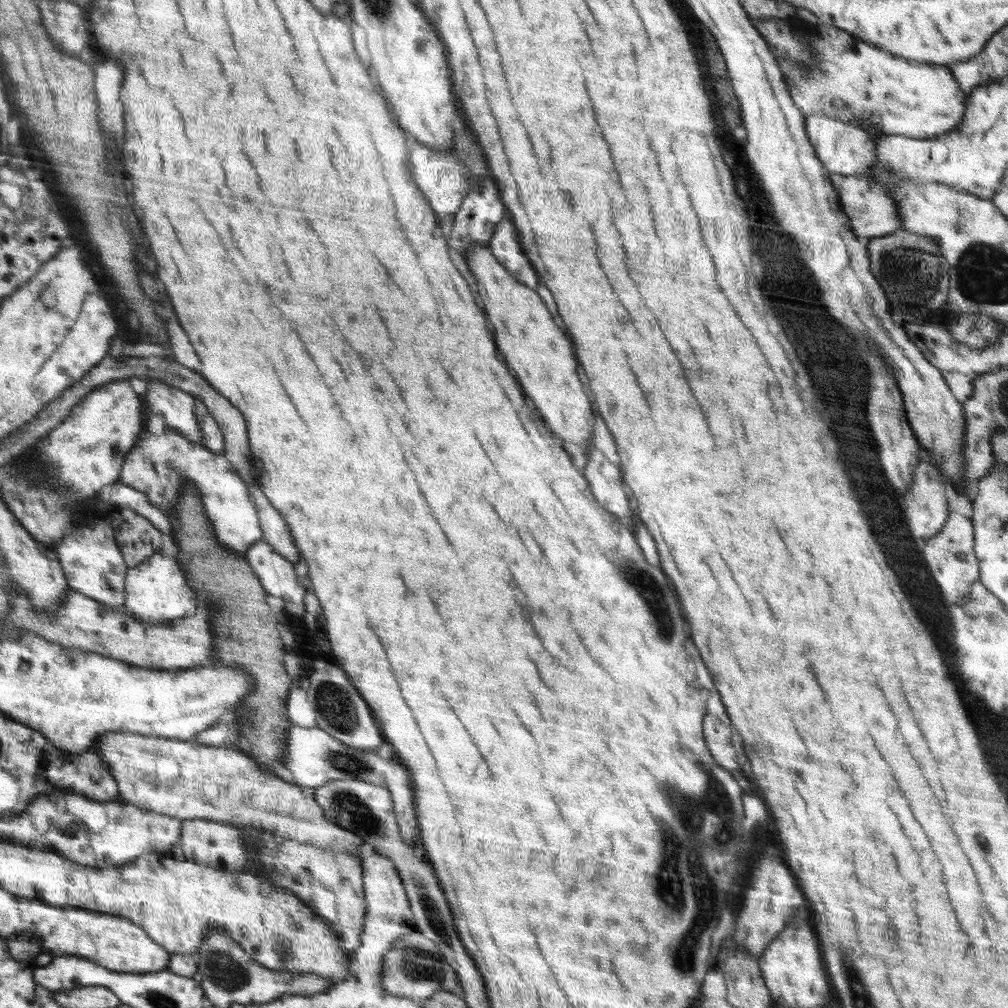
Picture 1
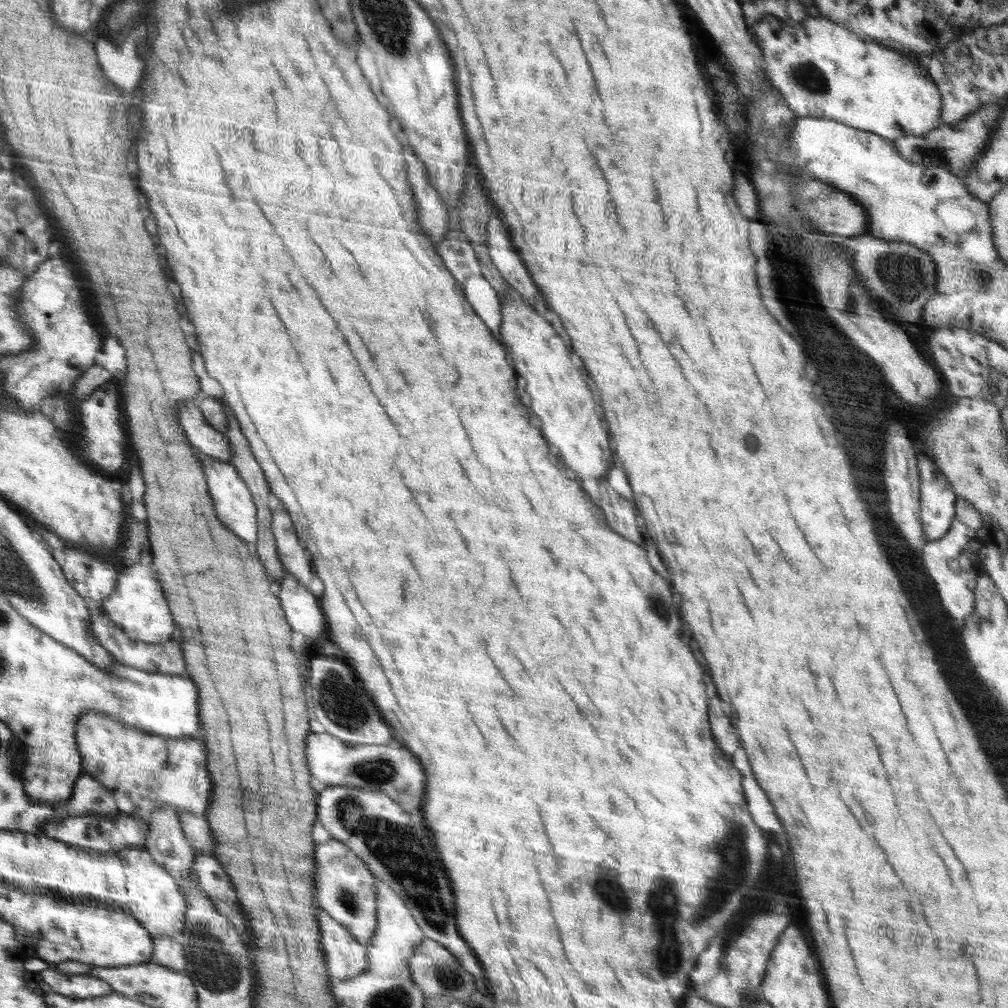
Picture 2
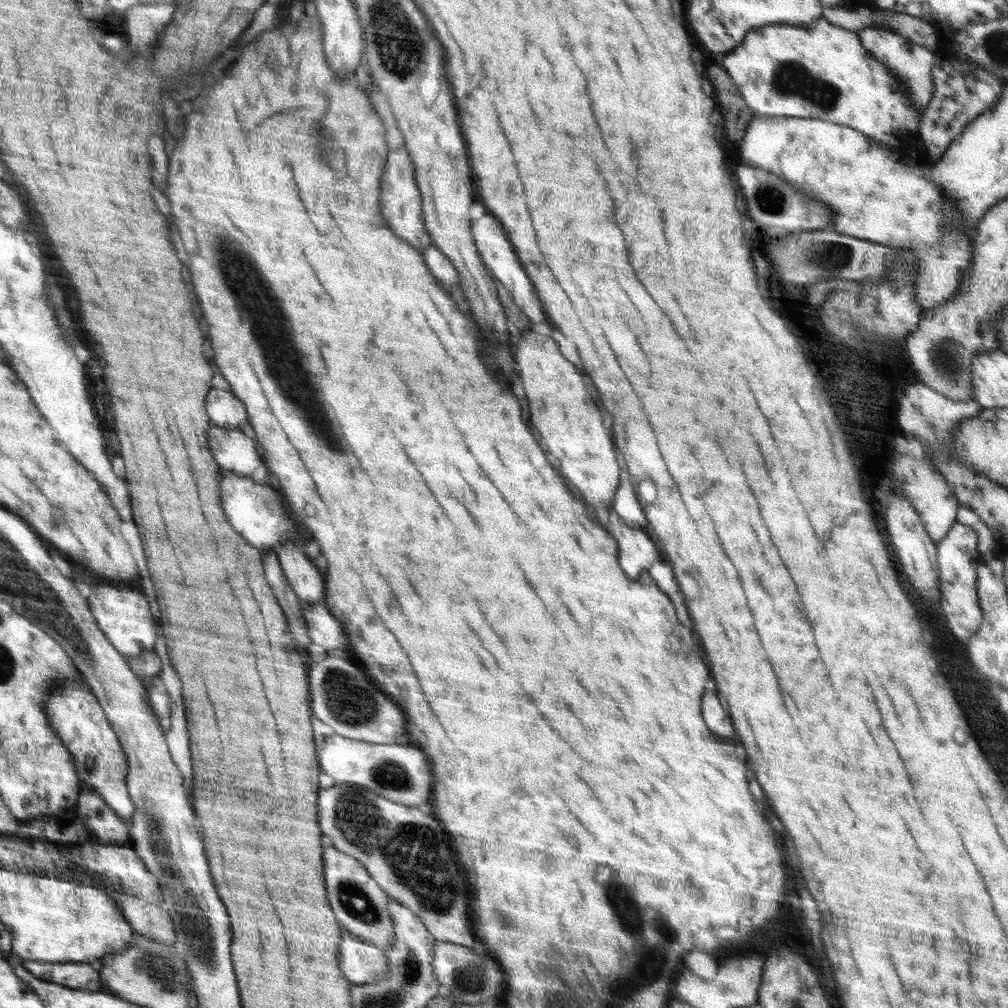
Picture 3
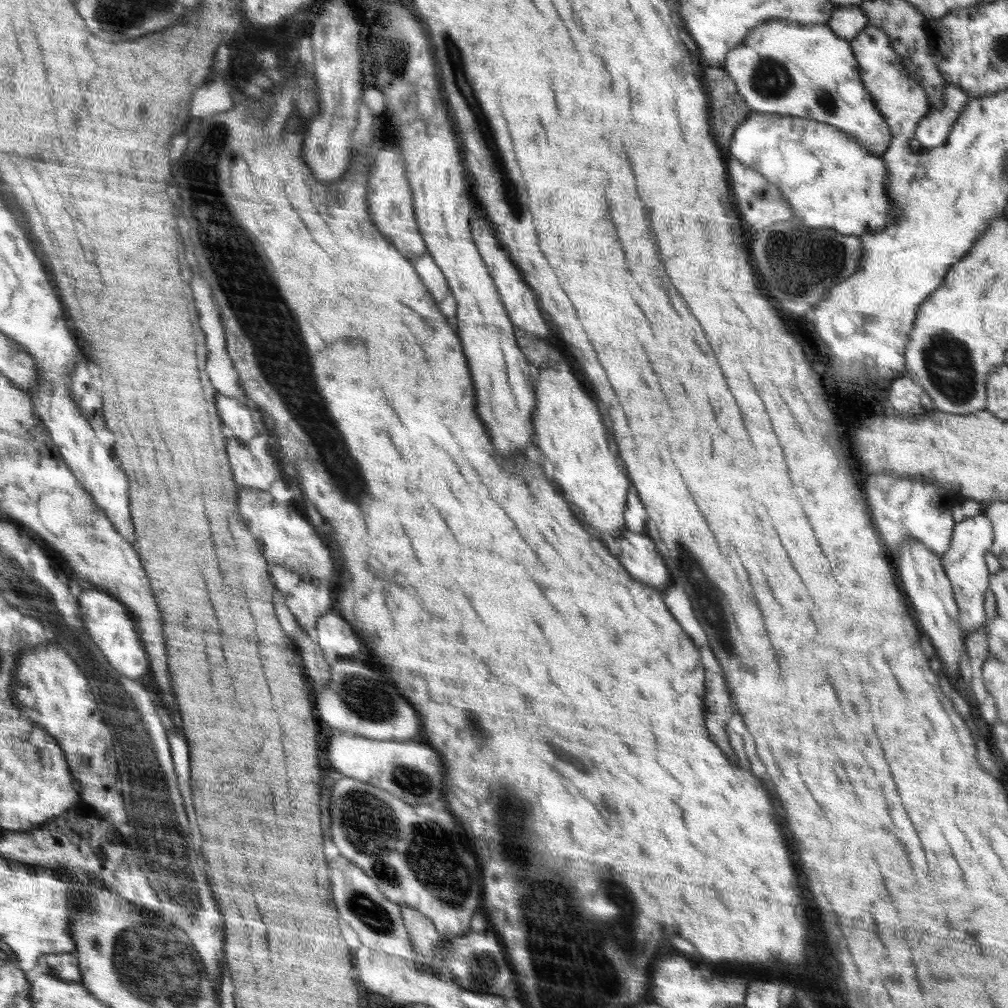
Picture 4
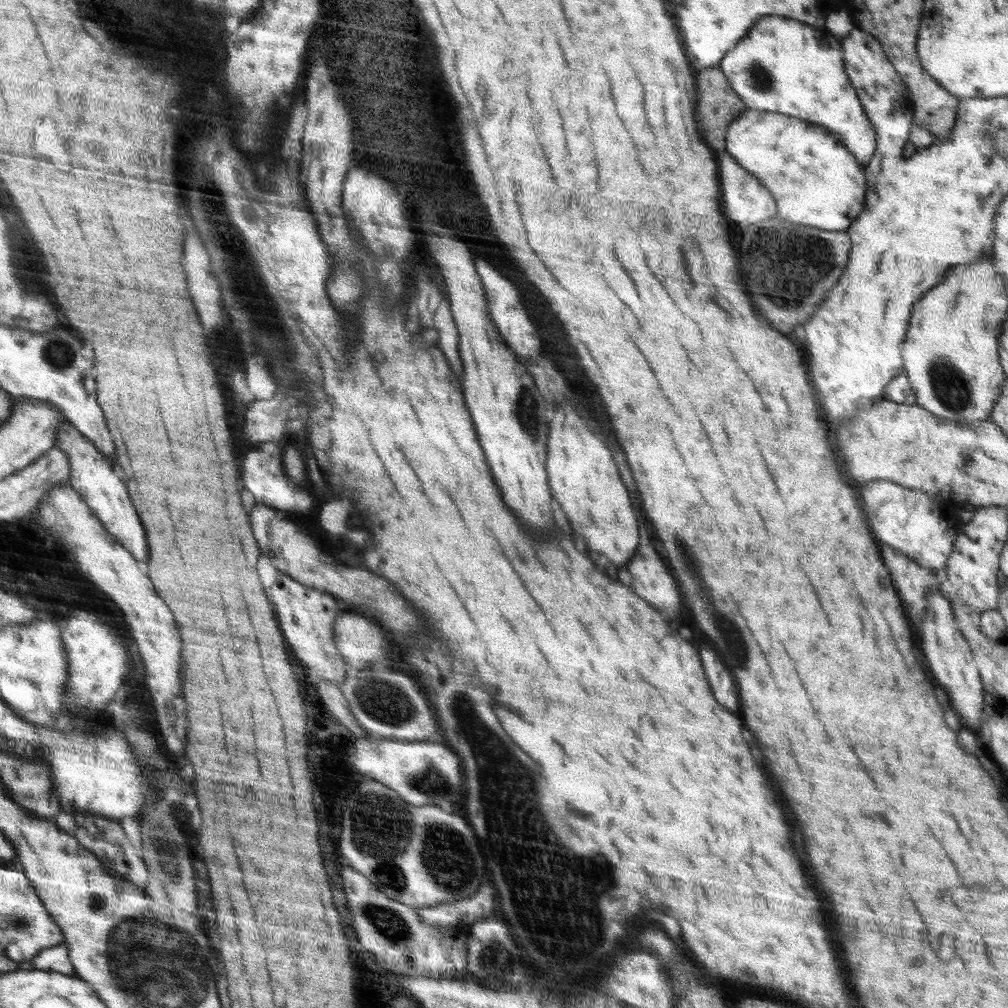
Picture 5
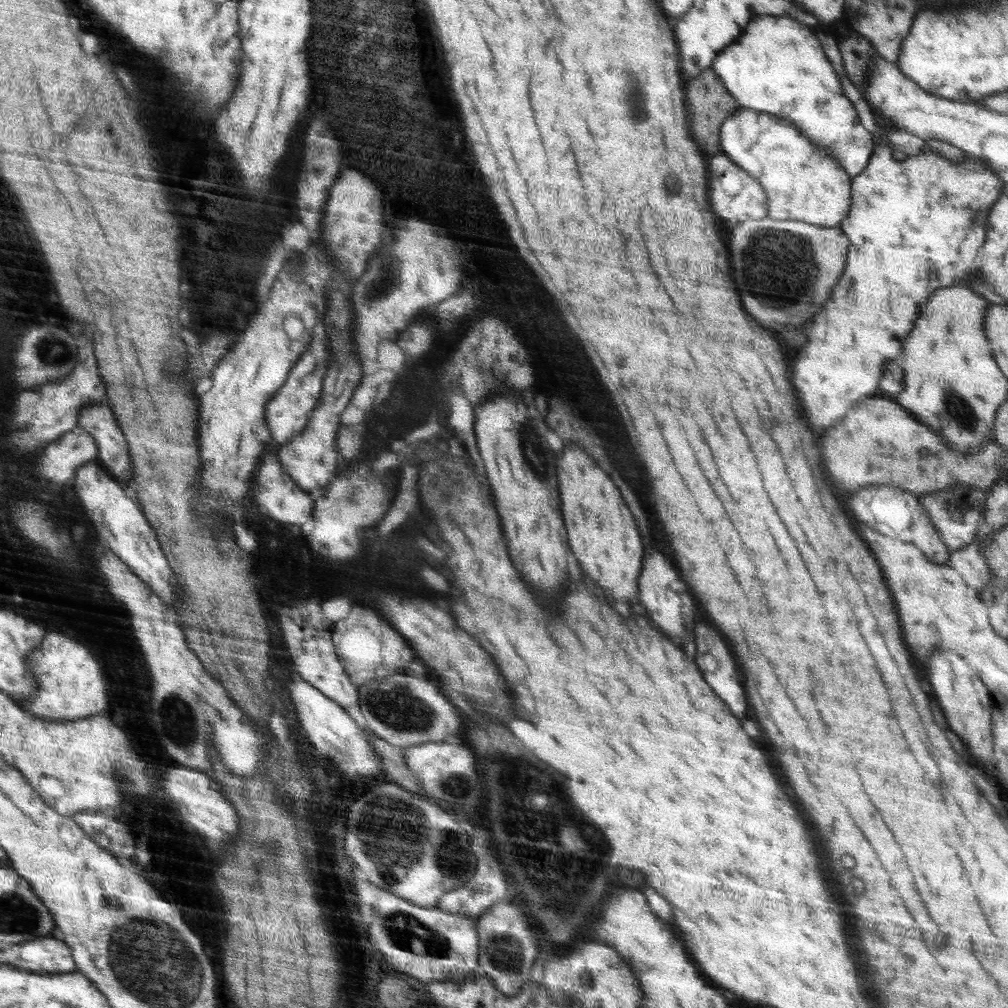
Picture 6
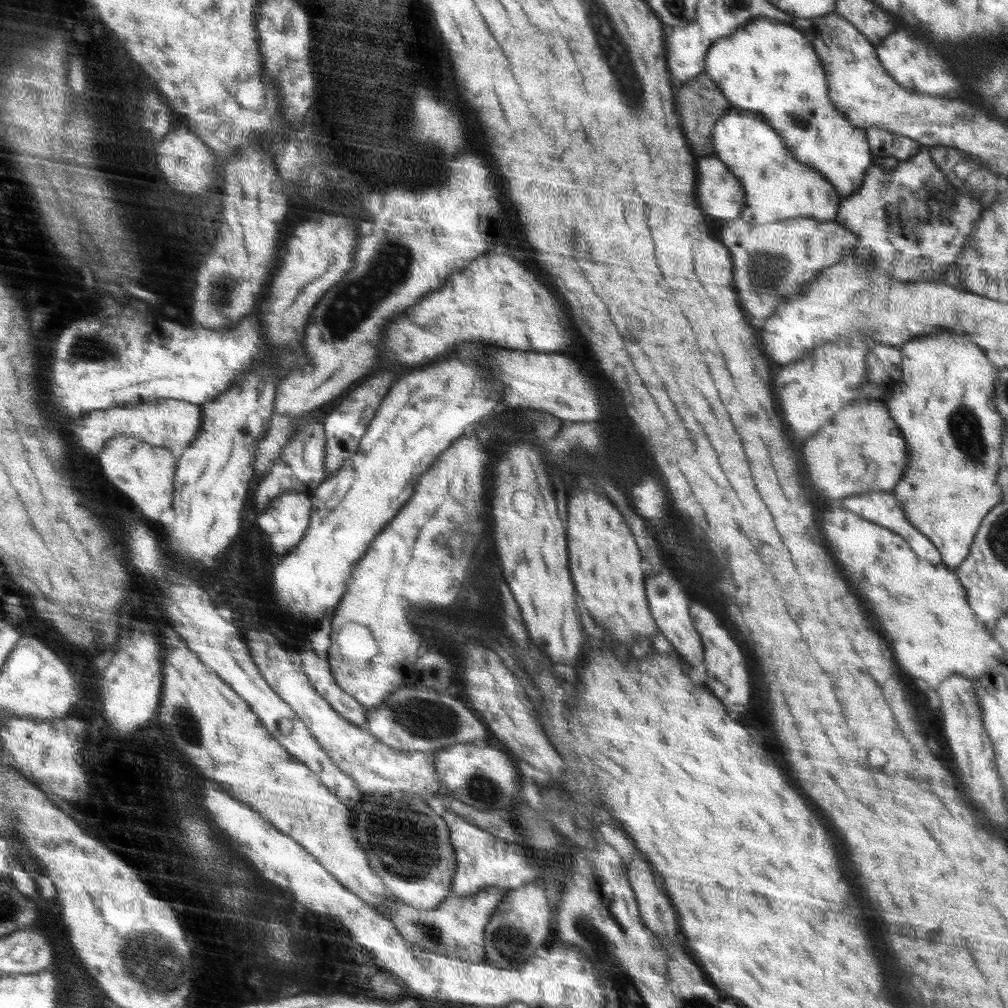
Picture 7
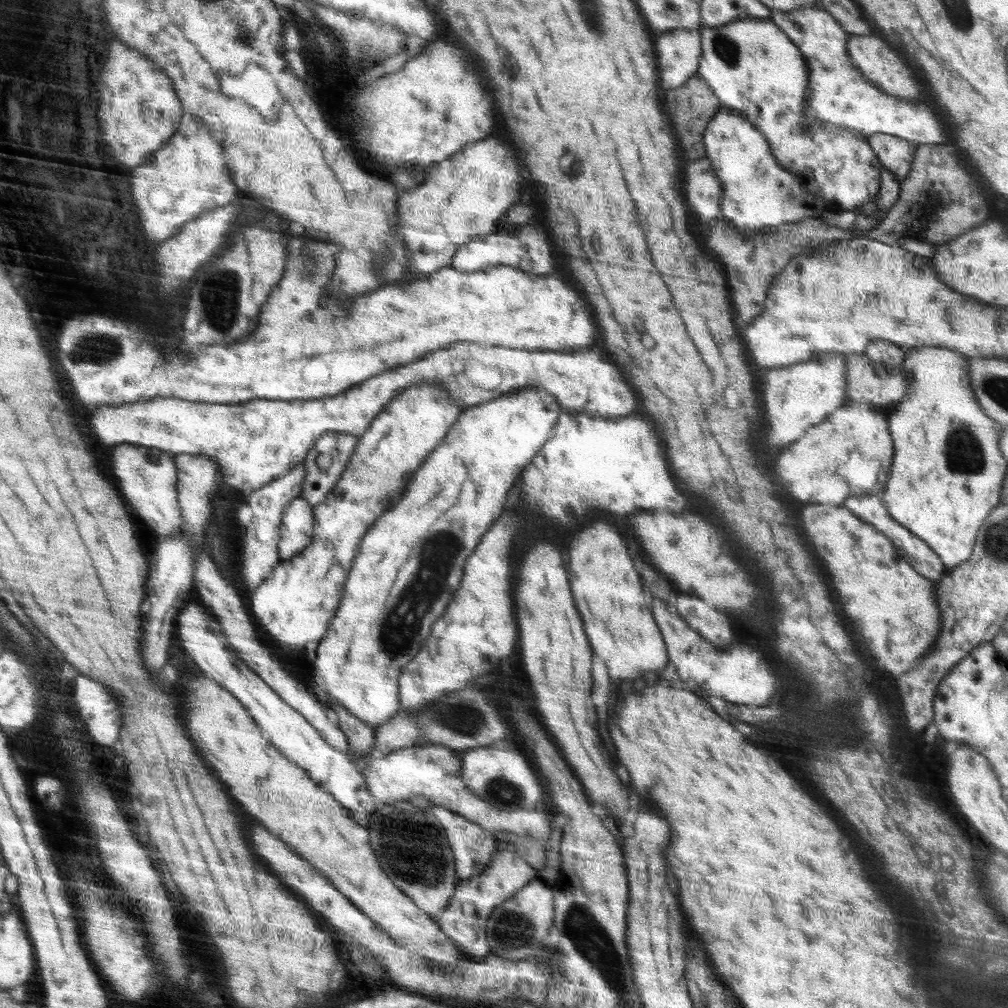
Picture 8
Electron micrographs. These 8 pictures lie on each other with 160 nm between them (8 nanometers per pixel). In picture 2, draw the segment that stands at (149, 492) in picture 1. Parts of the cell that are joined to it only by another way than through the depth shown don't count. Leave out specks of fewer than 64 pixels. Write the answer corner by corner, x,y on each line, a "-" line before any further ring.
198,452
198,456
201,465
204,466
205,474
207,475
207,485
220,520
234,534
240,536
242,540
253,542
254,544
256,542
256,505
250,489
230,462
212,458
201,452

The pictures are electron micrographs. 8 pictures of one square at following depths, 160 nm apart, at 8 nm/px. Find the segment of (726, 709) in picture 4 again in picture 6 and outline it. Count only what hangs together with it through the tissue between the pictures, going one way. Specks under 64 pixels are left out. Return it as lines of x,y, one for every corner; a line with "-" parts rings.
700,622
696,624
695,628
695,645
696,645
696,658
700,658
696,664
704,676
704,680
712,686
712,690
718,694
728,708
732,710
732,714
736,718
744,718
746,712
746,696
744,696
744,686
742,686
742,678
738,676
738,666
734,662
734,656
728,650
728,644
722,640
722,636
716,632
716,628
712,628
708,622

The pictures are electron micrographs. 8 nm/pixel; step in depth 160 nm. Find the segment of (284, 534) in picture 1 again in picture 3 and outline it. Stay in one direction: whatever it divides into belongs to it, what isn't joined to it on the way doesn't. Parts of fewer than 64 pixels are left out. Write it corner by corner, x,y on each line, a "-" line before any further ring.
285,540
275,552
287,581
300,602
323,602
324,575
318,573
318,570
305,555
304,549
292,540

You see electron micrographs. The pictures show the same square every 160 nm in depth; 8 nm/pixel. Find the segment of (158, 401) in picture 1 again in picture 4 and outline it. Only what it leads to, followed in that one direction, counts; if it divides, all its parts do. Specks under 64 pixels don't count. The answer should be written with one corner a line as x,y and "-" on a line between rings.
232,434
228,437
227,454
232,463
232,470
235,472
237,485
249,486
250,488
260,488
268,491
272,482
276,480
286,480
286,476
281,468
269,469
248,449
248,444
239,440

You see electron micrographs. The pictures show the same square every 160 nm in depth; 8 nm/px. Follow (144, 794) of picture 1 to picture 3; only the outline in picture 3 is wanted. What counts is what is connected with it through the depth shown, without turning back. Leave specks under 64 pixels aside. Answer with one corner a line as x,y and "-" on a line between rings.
70,679
61,687
54,687
45,700
47,718
50,718
51,727
62,739
63,745
71,751
82,788
100,795
120,818
130,823
134,804
126,787
128,761
100,703
88,688
84,681

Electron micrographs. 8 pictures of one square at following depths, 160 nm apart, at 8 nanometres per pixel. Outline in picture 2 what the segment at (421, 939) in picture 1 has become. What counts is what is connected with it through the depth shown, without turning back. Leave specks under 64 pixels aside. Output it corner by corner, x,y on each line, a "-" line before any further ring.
424,938
413,950
409,958
409,969
411,979
425,996
445,995
466,1002
477,991
477,984
473,976
463,968
456,957
447,948
428,938

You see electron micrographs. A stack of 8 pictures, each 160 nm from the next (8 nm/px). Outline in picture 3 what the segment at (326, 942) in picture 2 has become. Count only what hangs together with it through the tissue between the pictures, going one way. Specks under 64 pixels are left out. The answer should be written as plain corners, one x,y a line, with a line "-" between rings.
343,929
339,944
339,965
342,974
353,984
377,982
389,971
389,962
383,950

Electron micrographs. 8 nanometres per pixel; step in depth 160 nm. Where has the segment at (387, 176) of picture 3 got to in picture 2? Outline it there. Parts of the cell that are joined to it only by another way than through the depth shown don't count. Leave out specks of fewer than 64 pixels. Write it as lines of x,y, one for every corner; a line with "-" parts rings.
408,145
403,146
403,153
407,183
411,186
413,200
417,204
417,223
430,240
440,243
449,231
450,212
443,205
440,193
429,183
424,163

